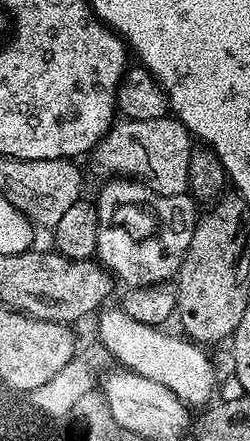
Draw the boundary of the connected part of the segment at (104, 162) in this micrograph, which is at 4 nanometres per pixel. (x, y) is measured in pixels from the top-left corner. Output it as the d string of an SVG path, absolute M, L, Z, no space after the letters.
M171 115L149 120L121 119L113 123L103 140L92 149L90 159L100 176L138 180L159 196L183 196L189 191L188 175L193 145L192 133Z

